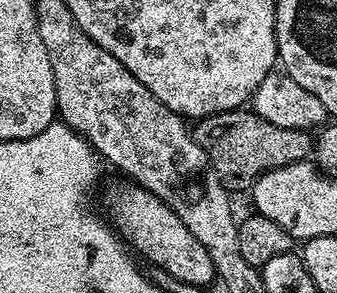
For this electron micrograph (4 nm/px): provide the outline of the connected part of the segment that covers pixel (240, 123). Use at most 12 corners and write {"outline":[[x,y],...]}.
{"outline":[[243,108],[197,120],[196,142],[229,191],[303,161],[309,130]]}

